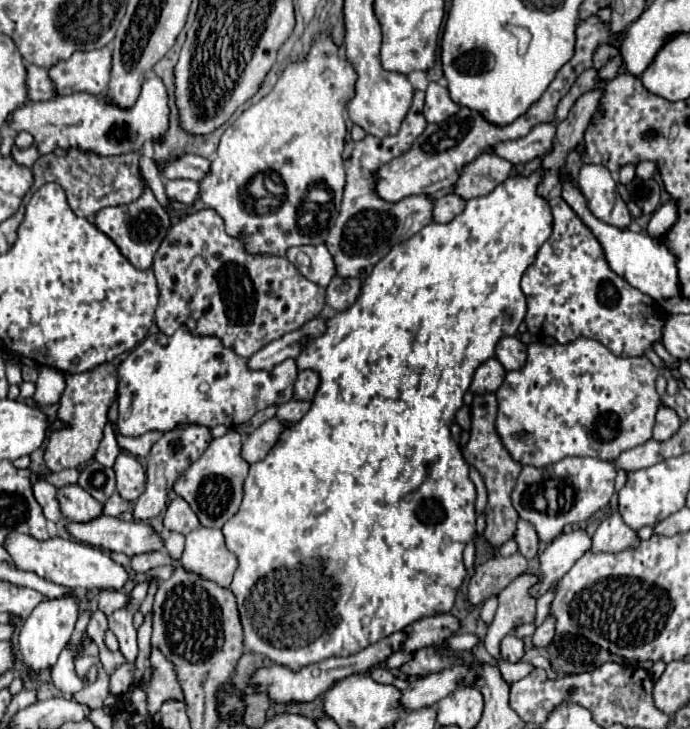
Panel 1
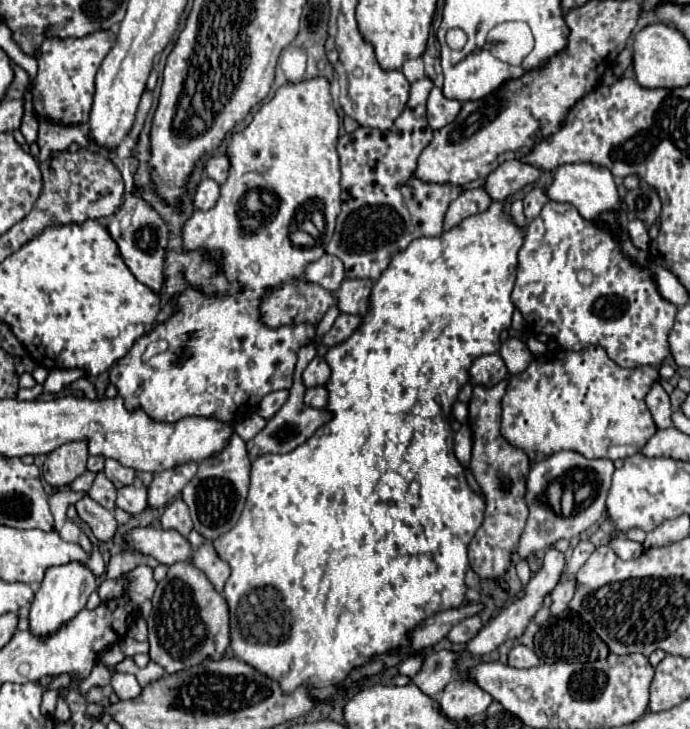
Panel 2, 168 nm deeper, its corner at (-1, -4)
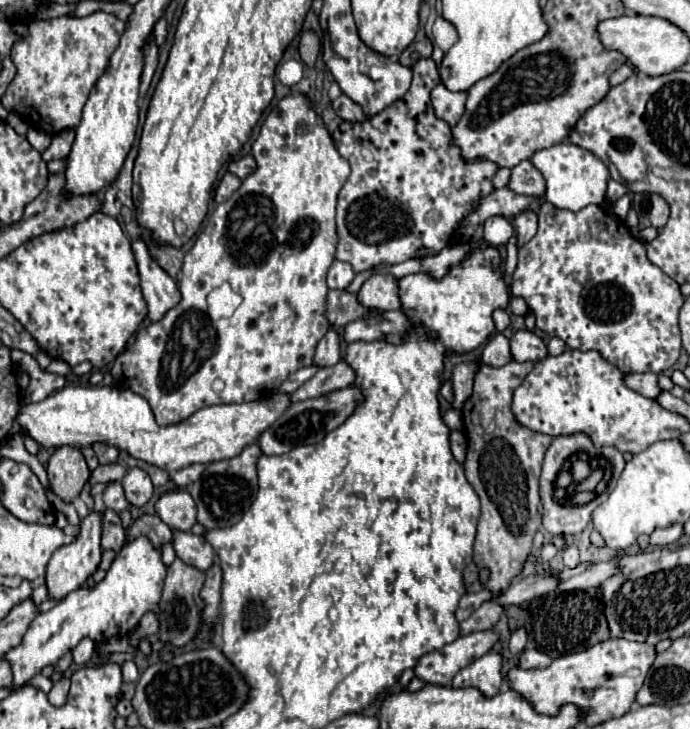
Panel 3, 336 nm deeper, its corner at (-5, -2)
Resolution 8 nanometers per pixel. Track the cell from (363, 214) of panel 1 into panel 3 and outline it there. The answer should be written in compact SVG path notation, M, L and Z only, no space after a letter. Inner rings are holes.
M418 59L412 65L412 71L412 87L392 107L362 123L344 121L332 133L336 151L348 159L352 169L338 195L336 259L350 263L354 273L376 269L384 263L394 265L398 261L408 261L408 257L412 259L420 247L428 247L428 251L442 251L452 237L452 227L460 223L464 207L468 207L472 199L480 199L480 195L488 195L488 191L492 191L492 175L498 171L498 167L488 161L468 163L460 159L456 147L450 145L450 125L436 119L430 103L430 91L440 83L436 63L432 59Z

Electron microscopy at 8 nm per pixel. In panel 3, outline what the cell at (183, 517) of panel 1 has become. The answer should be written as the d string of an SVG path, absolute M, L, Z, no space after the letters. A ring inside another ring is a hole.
M174 491L160 497L156 515L174 531L190 531L196 523L196 505L188 491Z

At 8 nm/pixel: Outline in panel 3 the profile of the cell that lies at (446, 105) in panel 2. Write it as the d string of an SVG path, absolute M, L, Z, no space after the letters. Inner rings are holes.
M442 83L432 89L432 105L434 113L438 119L446 121L448 125L456 125L460 115L464 113L464 103L466 103L466 93L454 93L448 91Z

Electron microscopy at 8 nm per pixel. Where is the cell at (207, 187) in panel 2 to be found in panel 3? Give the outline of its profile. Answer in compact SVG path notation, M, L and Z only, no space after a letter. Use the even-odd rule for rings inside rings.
M226 173L222 177L222 181L218 183L216 191L214 191L214 201L216 203L224 203L238 187L240 187L240 179L236 175L232 175L232 173Z

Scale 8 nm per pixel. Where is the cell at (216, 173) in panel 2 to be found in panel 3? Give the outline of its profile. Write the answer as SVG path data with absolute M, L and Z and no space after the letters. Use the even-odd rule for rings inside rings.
M246 155L246 157L242 157L242 159L236 159L236 161L230 161L230 163L228 163L228 171L230 171L232 175L240 177L240 179L248 177L248 175L254 171L254 167L256 167L256 161L252 159L252 155Z

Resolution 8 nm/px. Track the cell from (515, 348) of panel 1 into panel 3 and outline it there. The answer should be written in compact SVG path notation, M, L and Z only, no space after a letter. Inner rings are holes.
M518 331L512 335L510 339L510 353L514 361L540 361L548 355L546 351L546 341L540 339L538 335L530 333L530 331Z

